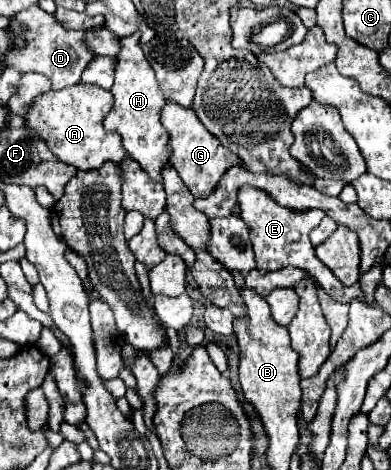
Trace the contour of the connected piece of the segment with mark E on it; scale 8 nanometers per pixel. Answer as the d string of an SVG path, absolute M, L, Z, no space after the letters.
M244 185L238 191L238 203L240 203L240 217L242 221L246 221L248 231L250 231L250 241L252 241L252 249L256 255L256 265L260 273L268 273L268 271L278 271L282 267L298 267L304 269L312 279L316 279L322 289L326 289L326 293L340 301L340 303L348 303L354 297L362 297L362 291L358 287L358 283L354 283L352 287L344 287L334 275L332 271L316 257L314 247L308 239L308 233L322 221L322 217L326 213L322 213L320 209L314 211L292 211L286 207L280 207L276 201L272 201L264 191L254 189L250 185Z

